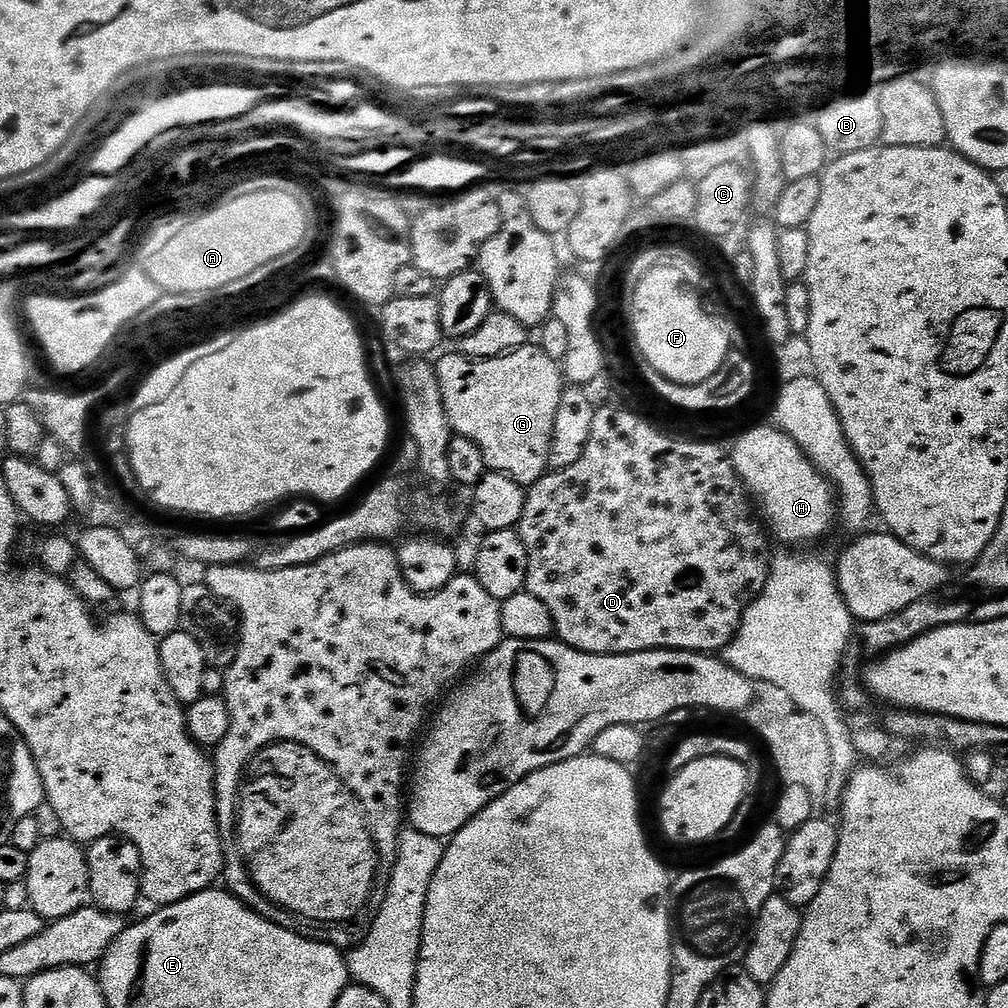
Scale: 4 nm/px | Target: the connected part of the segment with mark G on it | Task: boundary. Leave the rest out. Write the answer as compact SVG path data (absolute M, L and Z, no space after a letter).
M525 346L489 360L470 360L459 354L444 356L435 361L434 373L449 428L478 448L488 472L502 474L521 486L530 486L545 476L548 439L562 391L562 372L557 361L546 358L539 346Z

